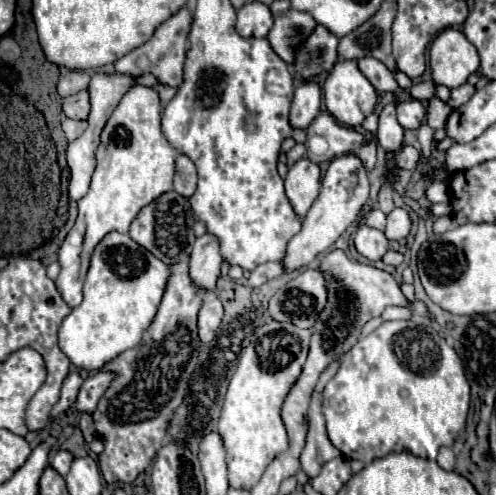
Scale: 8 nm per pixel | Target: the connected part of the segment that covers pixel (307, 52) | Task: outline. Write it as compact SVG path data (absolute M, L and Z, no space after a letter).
M316 26L310 42L306 42L306 46L298 52L298 62L294 62L294 70L298 72L296 84L302 82L302 78L320 78L328 74L338 60L336 48L338 36L324 26Z

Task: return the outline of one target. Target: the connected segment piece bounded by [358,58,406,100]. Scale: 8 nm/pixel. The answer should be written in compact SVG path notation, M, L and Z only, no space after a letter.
M360 58L358 68L362 70L362 74L370 80L370 84L376 90L396 92L396 100L402 98L402 94L406 94L402 88L398 88L398 84L394 80L394 74L380 60L376 60L376 58Z

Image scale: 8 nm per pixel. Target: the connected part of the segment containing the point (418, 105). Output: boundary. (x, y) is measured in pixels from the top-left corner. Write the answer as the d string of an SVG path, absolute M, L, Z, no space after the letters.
M410 98L410 100L398 102L398 104L396 104L396 112L398 112L398 122L400 122L406 130L416 130L416 128L420 128L420 124L424 122L426 108L424 108L424 104L422 104L420 100Z

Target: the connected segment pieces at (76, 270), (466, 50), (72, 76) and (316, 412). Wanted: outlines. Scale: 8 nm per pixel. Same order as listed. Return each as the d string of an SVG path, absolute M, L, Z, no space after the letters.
M134 86L116 106L100 134L90 190L78 200L78 220L62 242L58 256L62 270L56 286L70 308L82 302L82 284L94 246L112 230L128 232L130 222L146 204L172 190L176 150L162 134L160 116L162 102L158 92L148 86Z
M446 28L442 34L436 36L436 40L430 46L430 68L432 68L432 78L436 84L444 84L448 88L462 86L468 82L468 76L478 70L478 66L480 66L478 50L460 30Z
M68 72L60 78L58 82L58 94L62 98L78 94L80 90L86 90L90 84L90 74L88 72Z
M314 392L308 406L308 436L306 446L300 456L302 470L312 478L318 470L332 458L340 456L340 452L330 444L324 428L324 418L320 412L320 394Z

